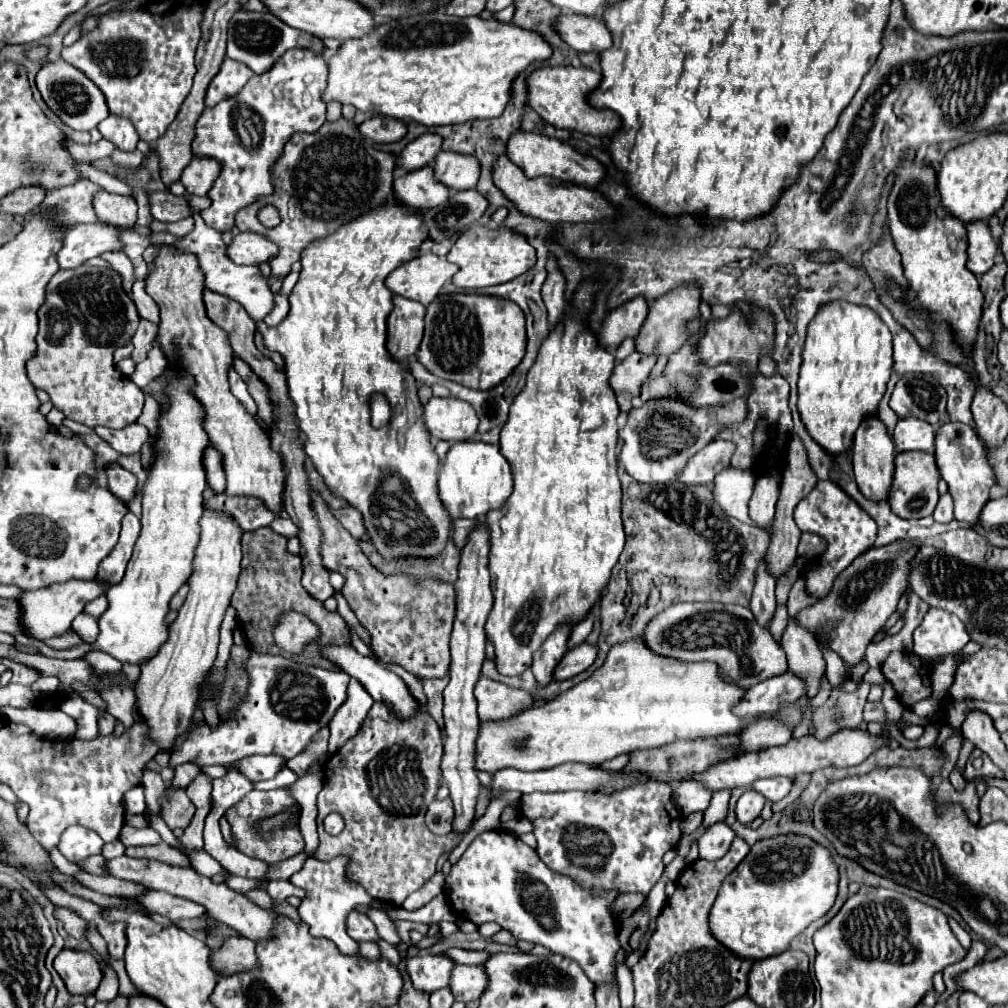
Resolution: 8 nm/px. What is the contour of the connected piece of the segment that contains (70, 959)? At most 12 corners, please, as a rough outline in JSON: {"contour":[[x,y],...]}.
{"contour":[[64,948],[54,968],[70,994],[94,994],[102,980],[92,952]]}

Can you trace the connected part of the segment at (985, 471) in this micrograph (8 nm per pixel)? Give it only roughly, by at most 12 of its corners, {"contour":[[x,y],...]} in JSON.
{"contour":[[946,422],[934,458],[956,520],[976,526],[996,482],[974,428]]}

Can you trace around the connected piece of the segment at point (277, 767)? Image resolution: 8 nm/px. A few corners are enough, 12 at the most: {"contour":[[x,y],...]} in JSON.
{"contour":[[248,756],[238,768],[254,782],[274,778],[286,758]]}

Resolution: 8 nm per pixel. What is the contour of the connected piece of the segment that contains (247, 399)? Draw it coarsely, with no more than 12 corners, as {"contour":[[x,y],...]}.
{"contour":[[230,366],[228,380],[232,394],[250,414],[256,414],[256,402],[248,394],[246,382]]}

